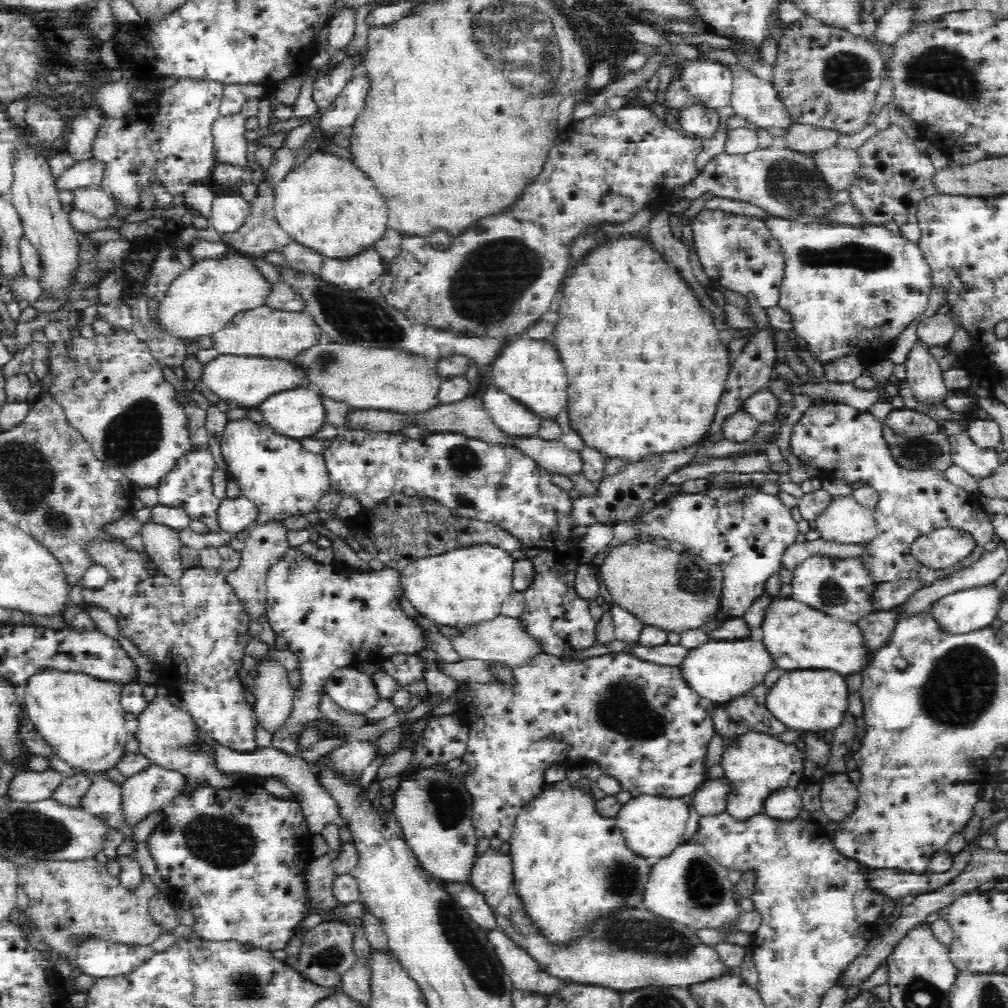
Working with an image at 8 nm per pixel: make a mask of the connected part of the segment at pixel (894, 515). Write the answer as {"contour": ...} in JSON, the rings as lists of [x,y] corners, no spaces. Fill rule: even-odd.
{"contour":[[[816,400],[804,412],[803,417],[794,424],[790,448],[804,465],[819,469],[824,476],[839,478],[850,485],[865,482],[874,487],[879,494],[878,506],[873,510],[877,534],[867,545],[864,545],[863,551],[858,556],[859,561],[868,571],[874,584],[910,581],[910,583],[916,583],[920,589],[924,589],[976,562],[985,551],[984,546],[995,538],[995,528],[991,525],[990,515],[983,510],[983,506],[979,503],[980,494],[968,493],[966,490],[954,486],[952,482],[948,482],[948,478],[942,470],[933,470],[933,468],[907,470],[900,466],[896,462],[895,456],[892,455],[887,440],[884,439],[882,424],[868,411],[856,410],[856,407],[848,406],[846,403]],[[942,527],[956,527],[970,532],[976,541],[974,550],[964,560],[960,560],[958,564],[954,564],[950,568],[936,567],[933,569],[920,564],[910,553],[913,542],[920,535],[928,534]]]}

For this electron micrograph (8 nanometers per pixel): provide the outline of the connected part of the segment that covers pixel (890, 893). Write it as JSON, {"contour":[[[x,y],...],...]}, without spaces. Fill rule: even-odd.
{"contour":[[[868,869],[865,872],[868,886],[892,900],[926,893],[927,878],[923,874],[900,874],[894,869]]]}

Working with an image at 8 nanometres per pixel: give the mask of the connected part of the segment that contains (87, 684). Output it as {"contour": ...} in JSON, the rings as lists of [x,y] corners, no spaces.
{"contour":[[[44,670],[44,672],[32,676],[24,687],[23,703],[29,718],[41,734],[45,744],[51,746],[55,757],[70,766],[71,773],[98,774],[98,772],[106,773],[108,770],[116,768],[120,758],[126,754],[124,750],[126,750],[125,744],[128,736],[126,728],[124,728],[126,712],[121,705],[123,686],[102,682],[87,674]]]}

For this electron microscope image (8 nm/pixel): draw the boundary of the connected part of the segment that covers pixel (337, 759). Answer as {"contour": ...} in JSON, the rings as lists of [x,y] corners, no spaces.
{"contour":[[[346,740],[336,750],[332,750],[328,757],[336,769],[344,773],[344,777],[351,781],[361,776],[362,771],[378,756],[380,748],[376,740]]]}

